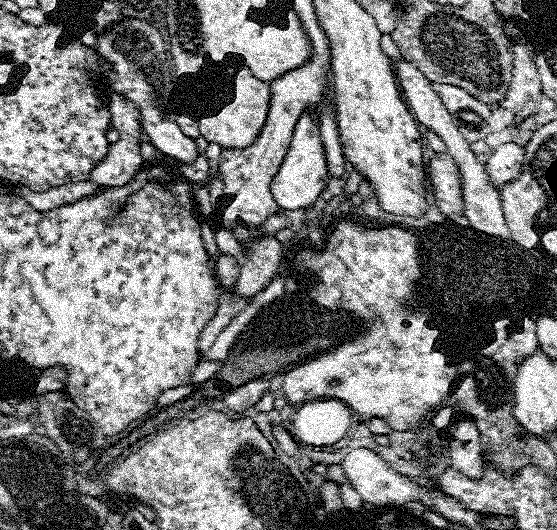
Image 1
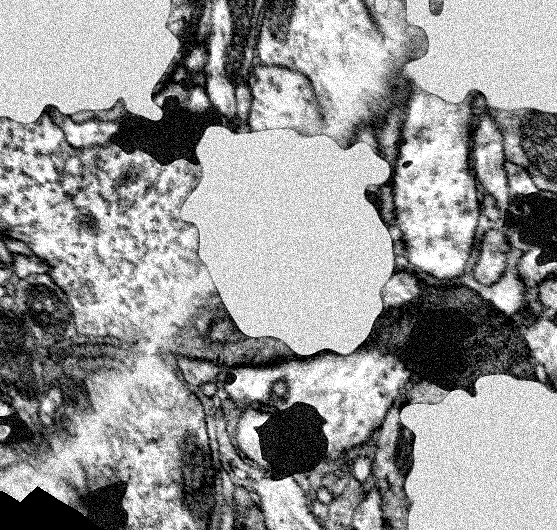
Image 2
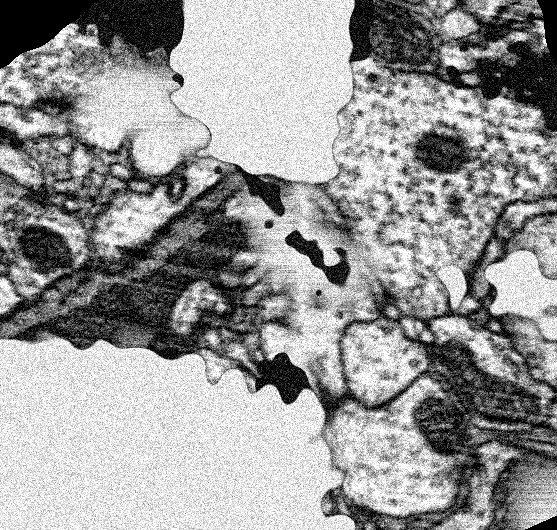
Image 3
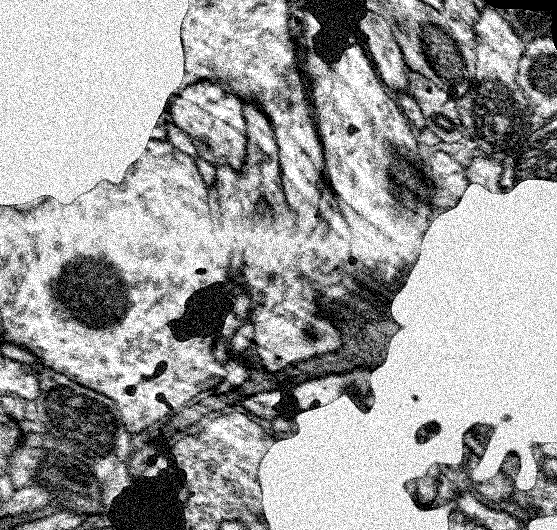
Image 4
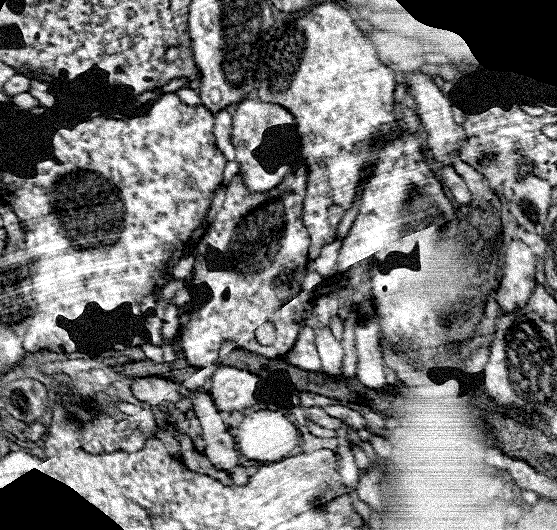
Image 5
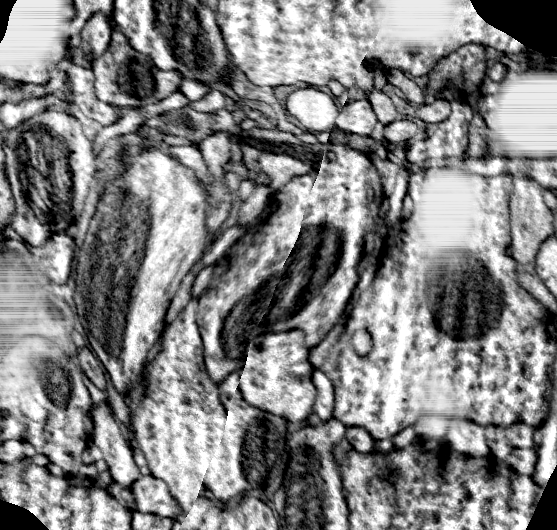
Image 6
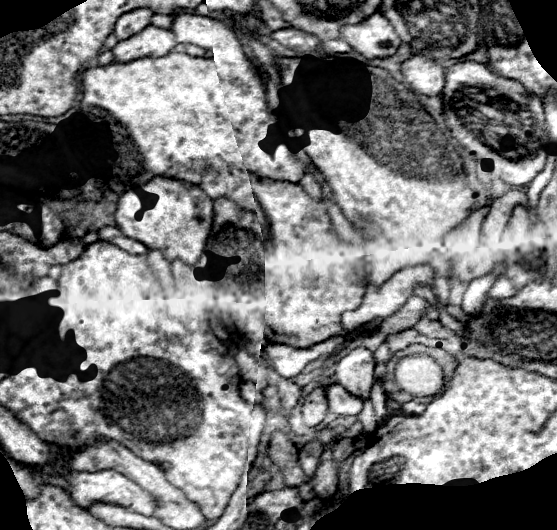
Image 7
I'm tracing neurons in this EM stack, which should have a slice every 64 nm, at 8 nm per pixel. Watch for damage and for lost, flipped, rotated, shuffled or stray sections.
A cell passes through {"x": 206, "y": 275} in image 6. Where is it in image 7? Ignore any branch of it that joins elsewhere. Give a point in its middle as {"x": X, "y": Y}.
{"x": 309, "y": 182}

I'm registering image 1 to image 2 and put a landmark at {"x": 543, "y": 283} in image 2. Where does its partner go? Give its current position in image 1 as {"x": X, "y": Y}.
{"x": 510, "y": 191}

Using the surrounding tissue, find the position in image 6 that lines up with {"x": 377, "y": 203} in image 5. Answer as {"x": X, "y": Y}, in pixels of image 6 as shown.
{"x": 140, "y": 346}

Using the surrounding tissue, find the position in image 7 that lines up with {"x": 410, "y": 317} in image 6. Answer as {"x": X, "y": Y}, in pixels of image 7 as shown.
{"x": 160, "y": 338}

